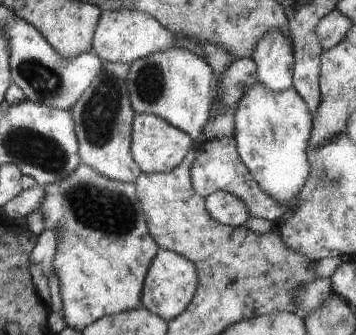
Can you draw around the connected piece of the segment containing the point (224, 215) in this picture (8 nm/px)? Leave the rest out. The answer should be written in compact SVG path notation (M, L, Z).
M223 190L206 197L206 208L214 220L233 227L244 226L252 216L240 197Z

